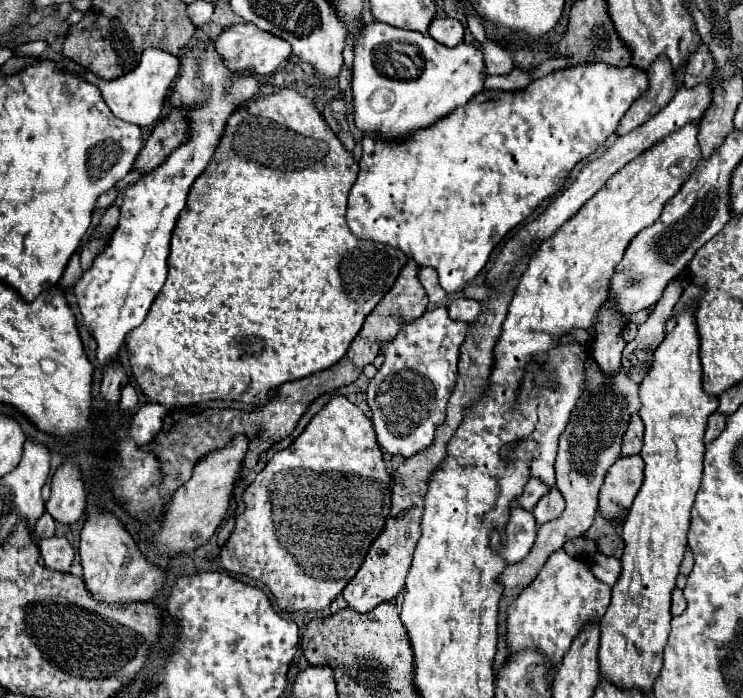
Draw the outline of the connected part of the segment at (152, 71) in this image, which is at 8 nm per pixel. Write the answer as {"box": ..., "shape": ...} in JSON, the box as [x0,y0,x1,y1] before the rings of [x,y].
{"box":[67,49,178,127],"shape":[[[146,49],[142,53],[142,59],[138,63],[138,67],[118,79],[112,79],[112,81],[106,81],[106,79],[100,79],[96,77],[94,73],[90,71],[76,72],[67,70],[69,73],[77,74],[84,79],[88,79],[88,82],[94,83],[100,87],[102,91],[102,97],[106,101],[106,105],[110,107],[110,111],[120,117],[122,121],[130,121],[130,123],[136,123],[140,127],[148,127],[152,125],[160,111],[162,111],[162,105],[164,105],[164,99],[168,97],[170,93],[170,87],[172,87],[172,81],[176,79],[178,75],[178,57],[162,51],[162,49]]]}

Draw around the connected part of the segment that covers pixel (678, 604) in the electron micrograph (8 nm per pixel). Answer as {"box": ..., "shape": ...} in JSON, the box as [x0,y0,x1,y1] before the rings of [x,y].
{"box":[672,589,686,617],"shape":[[[674,589],[674,591],[672,591],[672,615],[676,617],[676,615],[680,615],[684,609],[686,609],[686,599],[684,599],[684,595],[682,595],[680,589]]]}

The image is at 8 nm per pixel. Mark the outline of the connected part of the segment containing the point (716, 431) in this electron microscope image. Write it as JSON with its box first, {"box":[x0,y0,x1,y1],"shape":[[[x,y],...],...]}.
{"box":[704,413,726,443],"shape":[[[714,413],[708,419],[708,429],[706,429],[706,435],[704,435],[704,443],[712,443],[724,431],[724,421],[726,421],[726,417],[720,415],[720,413]]]}

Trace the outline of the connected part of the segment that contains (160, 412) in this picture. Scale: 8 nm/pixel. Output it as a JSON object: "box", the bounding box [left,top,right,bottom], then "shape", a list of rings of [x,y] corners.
{"box":[128,403,166,445],"shape":[[[146,403],[138,409],[130,423],[128,437],[136,441],[136,445],[148,445],[162,427],[162,417],[166,415],[166,407],[158,403]]]}

